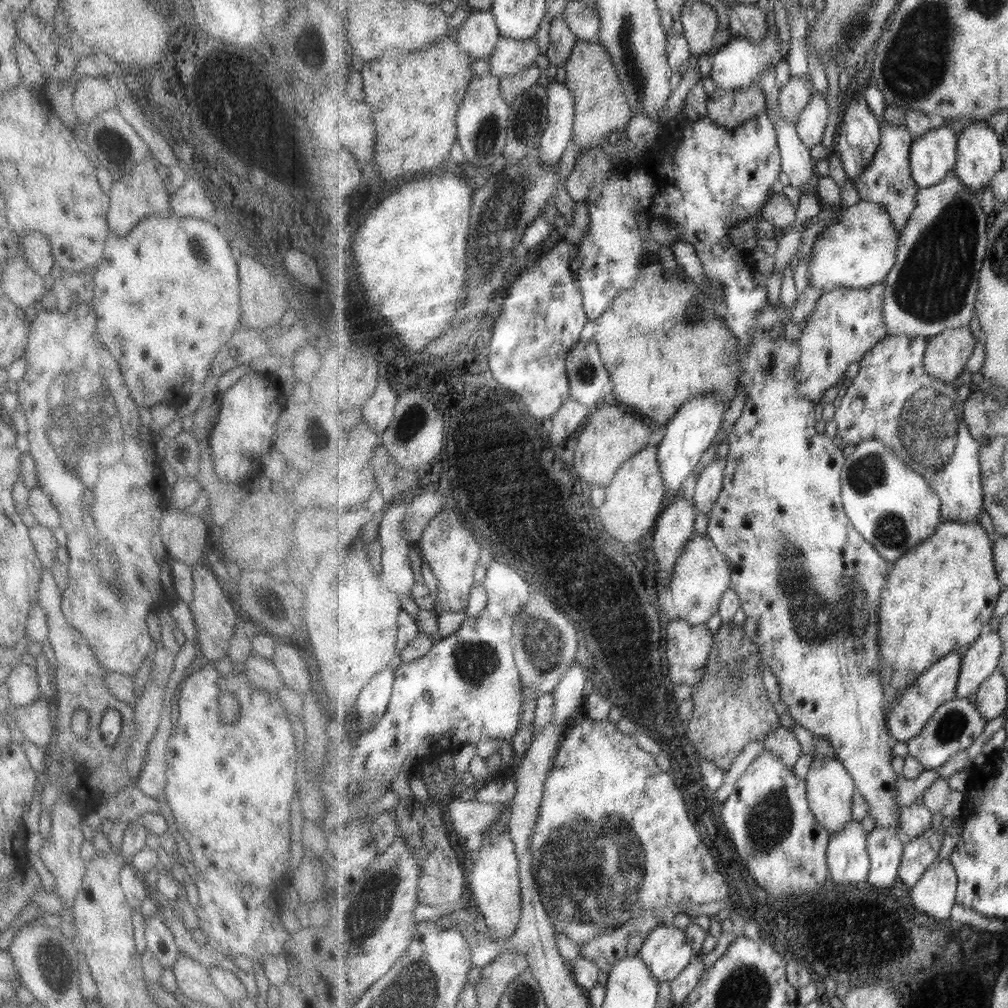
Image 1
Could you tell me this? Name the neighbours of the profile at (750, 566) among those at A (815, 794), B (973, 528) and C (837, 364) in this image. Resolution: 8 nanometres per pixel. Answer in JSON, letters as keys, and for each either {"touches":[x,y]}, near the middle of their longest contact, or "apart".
{"A":{"touches":[847,771]},"B":{"touches":[880,644]},"C":{"touches":[797,375]}}

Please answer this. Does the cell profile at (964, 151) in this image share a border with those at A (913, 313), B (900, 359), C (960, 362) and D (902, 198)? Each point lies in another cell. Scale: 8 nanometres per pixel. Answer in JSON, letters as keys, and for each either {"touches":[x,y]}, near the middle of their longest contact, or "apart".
{"A":{"touches":[965,184]},"B":"apart","C":"apart","D":"apart"}

